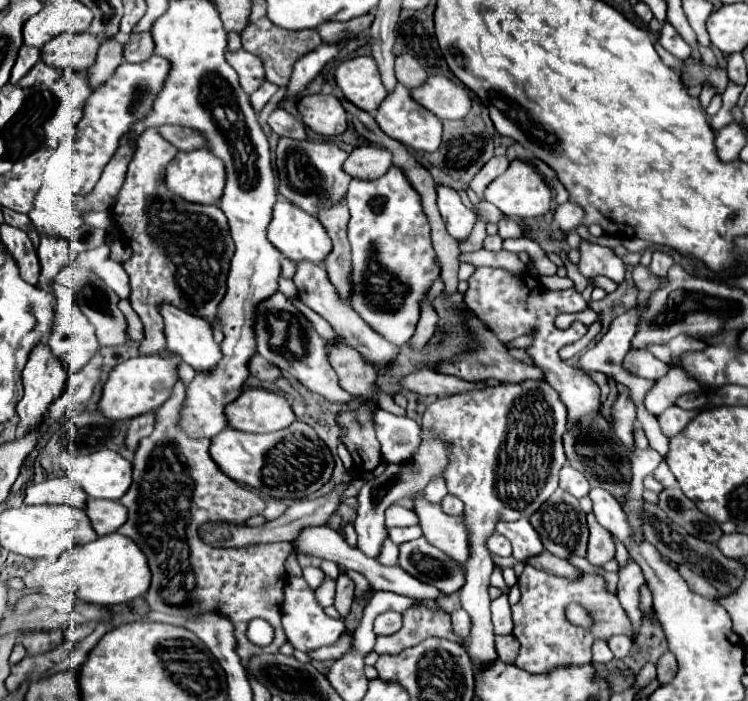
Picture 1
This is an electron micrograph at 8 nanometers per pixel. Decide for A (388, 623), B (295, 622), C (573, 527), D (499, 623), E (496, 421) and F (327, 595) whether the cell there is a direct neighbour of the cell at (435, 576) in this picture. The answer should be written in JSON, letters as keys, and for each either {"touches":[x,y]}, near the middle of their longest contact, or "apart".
{"A":"apart","B":"apart","C":"apart","D":"apart","E":{"touches":[464,577]},"F":"apart"}

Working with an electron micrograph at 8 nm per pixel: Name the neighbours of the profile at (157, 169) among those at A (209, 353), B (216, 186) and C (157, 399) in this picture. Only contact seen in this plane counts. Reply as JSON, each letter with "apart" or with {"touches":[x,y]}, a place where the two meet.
{"A":{"touches":[182,311]},"B":{"touches":[178,194]},"C":{"touches":[154,355]}}

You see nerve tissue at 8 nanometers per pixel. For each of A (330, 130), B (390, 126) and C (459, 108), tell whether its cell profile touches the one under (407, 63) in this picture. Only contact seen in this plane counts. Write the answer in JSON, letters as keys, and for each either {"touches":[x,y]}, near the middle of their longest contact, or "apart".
{"A":"apart","B":{"touches":[404,86]},"C":{"touches":[420,84]}}

